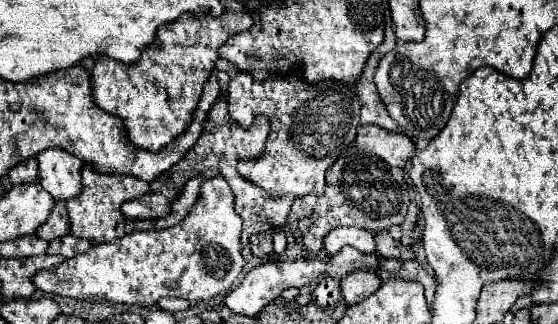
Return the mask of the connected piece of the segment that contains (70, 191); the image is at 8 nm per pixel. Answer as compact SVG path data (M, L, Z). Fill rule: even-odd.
M48 149L38 157L38 183L56 199L68 201L80 195L80 159L72 159L66 151Z

